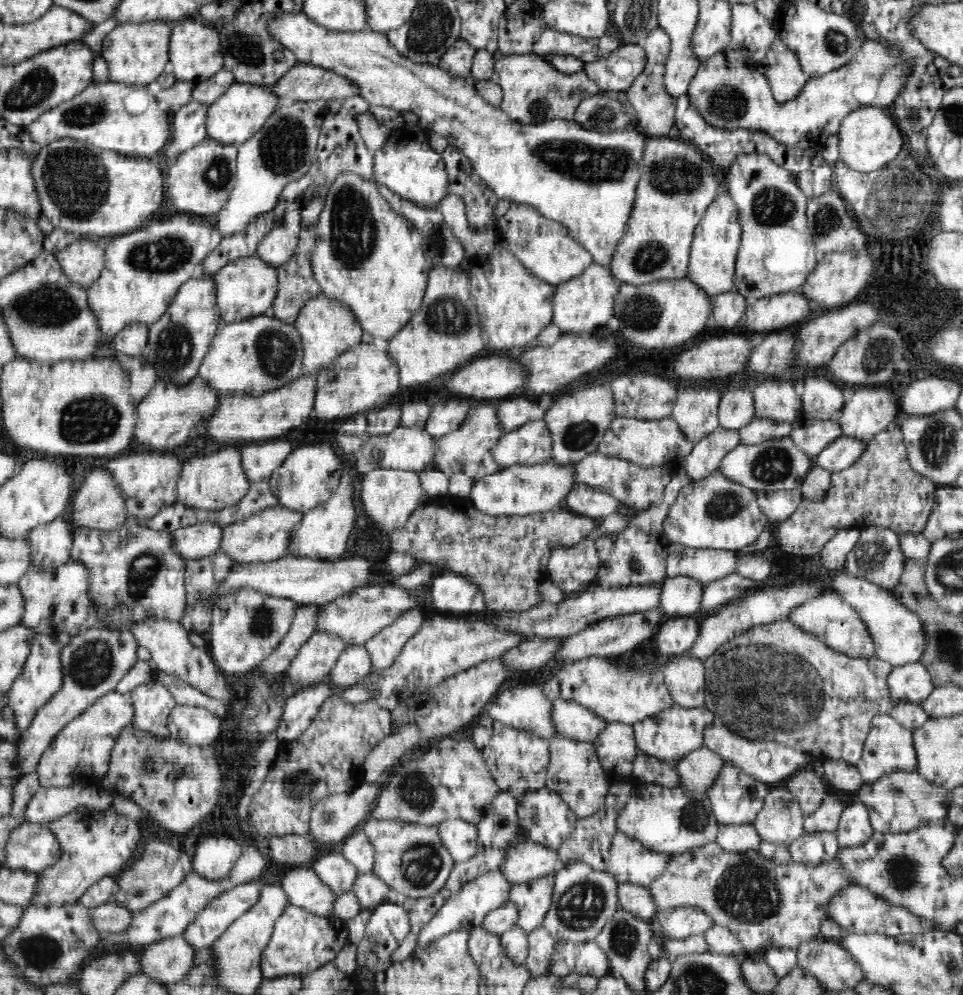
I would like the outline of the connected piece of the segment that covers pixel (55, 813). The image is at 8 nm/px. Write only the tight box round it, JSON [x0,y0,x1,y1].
[25,787,113,824]

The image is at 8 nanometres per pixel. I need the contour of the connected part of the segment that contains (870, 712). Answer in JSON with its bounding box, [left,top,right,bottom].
[703,620,893,765]

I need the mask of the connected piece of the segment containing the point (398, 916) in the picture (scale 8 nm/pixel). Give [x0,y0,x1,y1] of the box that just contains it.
[357,902,410,971]

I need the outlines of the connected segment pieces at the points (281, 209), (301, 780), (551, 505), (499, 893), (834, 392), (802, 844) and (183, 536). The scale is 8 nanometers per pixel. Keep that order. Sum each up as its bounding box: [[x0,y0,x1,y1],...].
[[244,96,374,258],[248,693,392,838],[469,458,576,516],[417,869,513,950],[802,378,844,420],[788,832,840,865],[170,521,222,560]]

